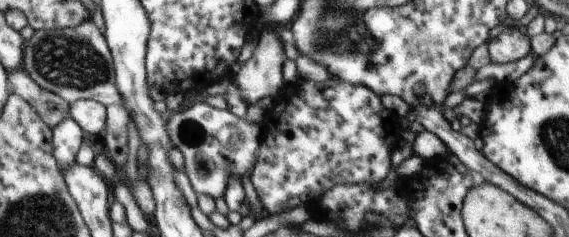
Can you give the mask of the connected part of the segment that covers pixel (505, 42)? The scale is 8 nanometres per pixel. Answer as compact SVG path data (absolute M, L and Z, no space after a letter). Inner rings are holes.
M506 27L490 39L487 50L490 62L503 65L510 61L518 61L518 58L526 56L531 48L528 48L528 38L520 34L516 27Z

